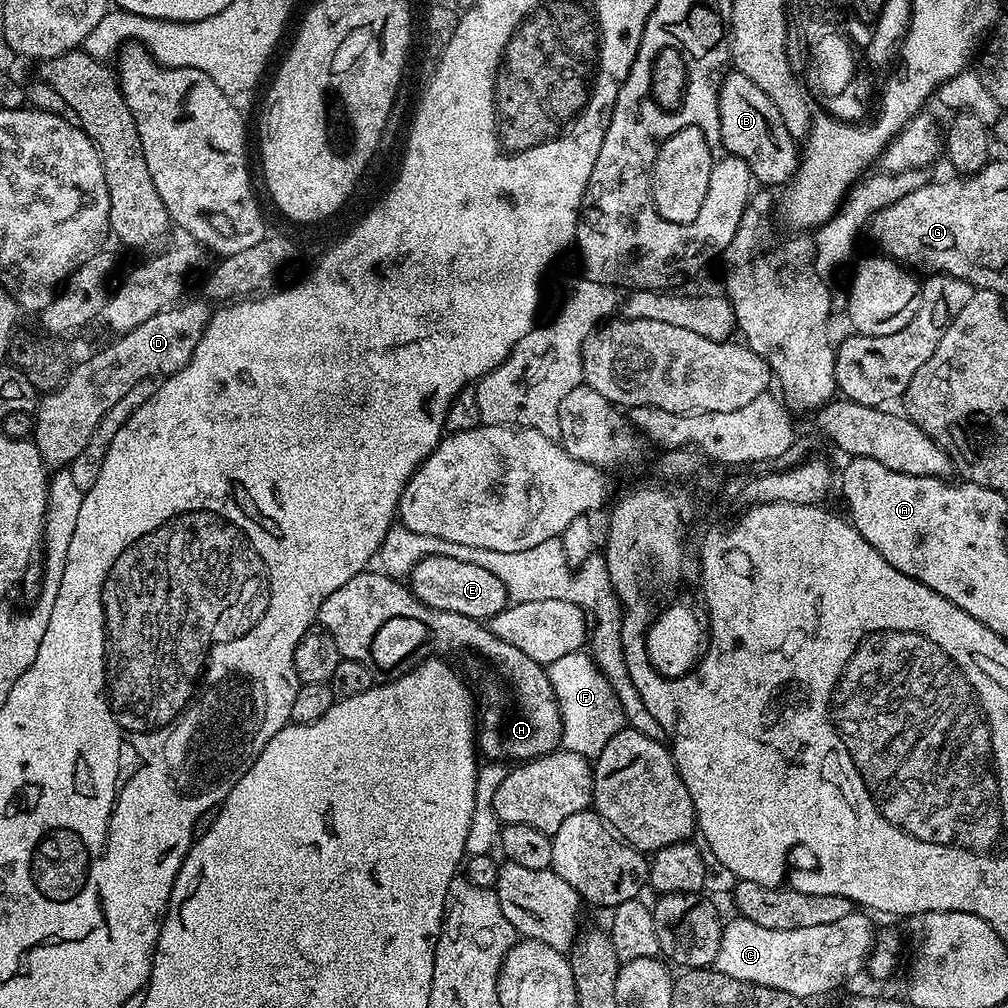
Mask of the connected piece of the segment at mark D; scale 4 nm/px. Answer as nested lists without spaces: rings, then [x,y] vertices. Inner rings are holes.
[[[203,299],[189,304],[177,303],[171,308],[146,318],[142,326],[115,337],[113,344],[93,354],[89,360],[71,369],[57,388],[37,403],[34,413],[34,442],[44,463],[60,470],[70,466],[90,442],[98,422],[138,382],[173,376],[194,354],[198,342],[208,325],[210,308]]]

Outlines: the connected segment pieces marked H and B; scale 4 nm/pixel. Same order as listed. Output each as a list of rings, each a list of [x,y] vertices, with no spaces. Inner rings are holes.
[[[365,570],[358,573],[346,586],[338,586],[326,602],[322,602],[318,617],[319,627],[334,638],[341,657],[345,660],[362,662],[372,670],[373,677],[385,681],[404,676],[417,664],[429,658],[453,658],[468,652],[466,676],[478,693],[478,708],[482,713],[482,727],[478,732],[478,752],[485,761],[523,762],[557,751],[561,747],[563,722],[560,720],[559,702],[551,688],[547,667],[534,658],[526,658],[518,646],[502,642],[493,634],[491,627],[462,614],[450,614],[446,610],[434,610],[426,606],[399,579],[384,575],[383,571]]]
[[[735,70],[725,71],[718,94],[718,119],[721,122],[723,151],[742,158],[757,185],[784,186],[795,176],[801,158],[797,141],[790,130],[786,130],[786,122],[782,122],[778,106],[774,106],[774,102],[770,102],[770,98],[766,98],[766,94],[762,94],[762,90],[758,90],[754,82],[746,78],[746,74]]]

